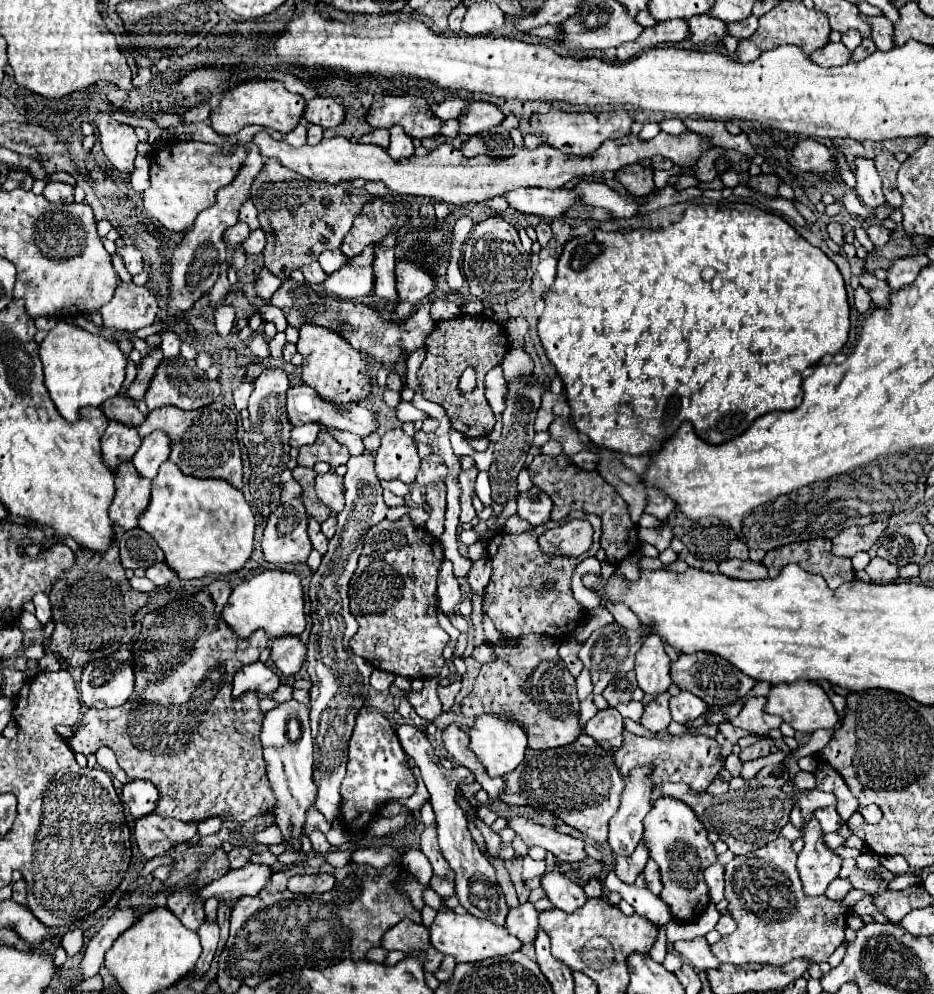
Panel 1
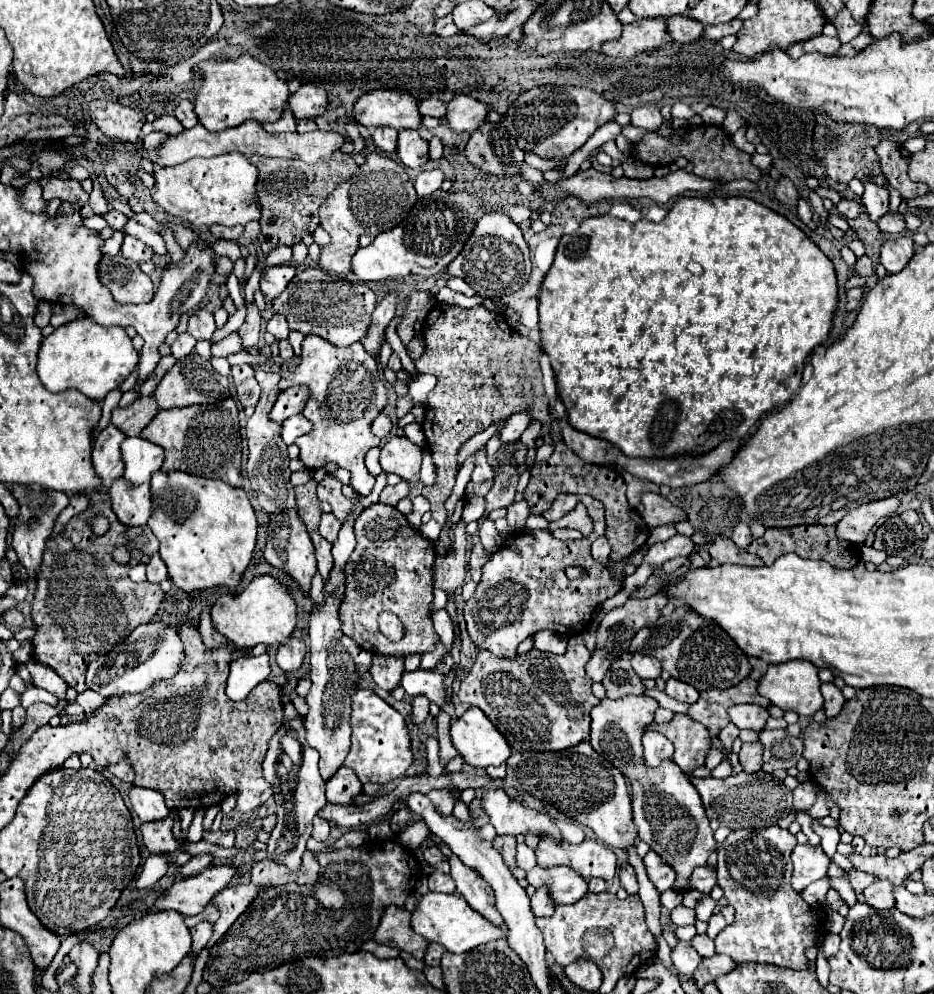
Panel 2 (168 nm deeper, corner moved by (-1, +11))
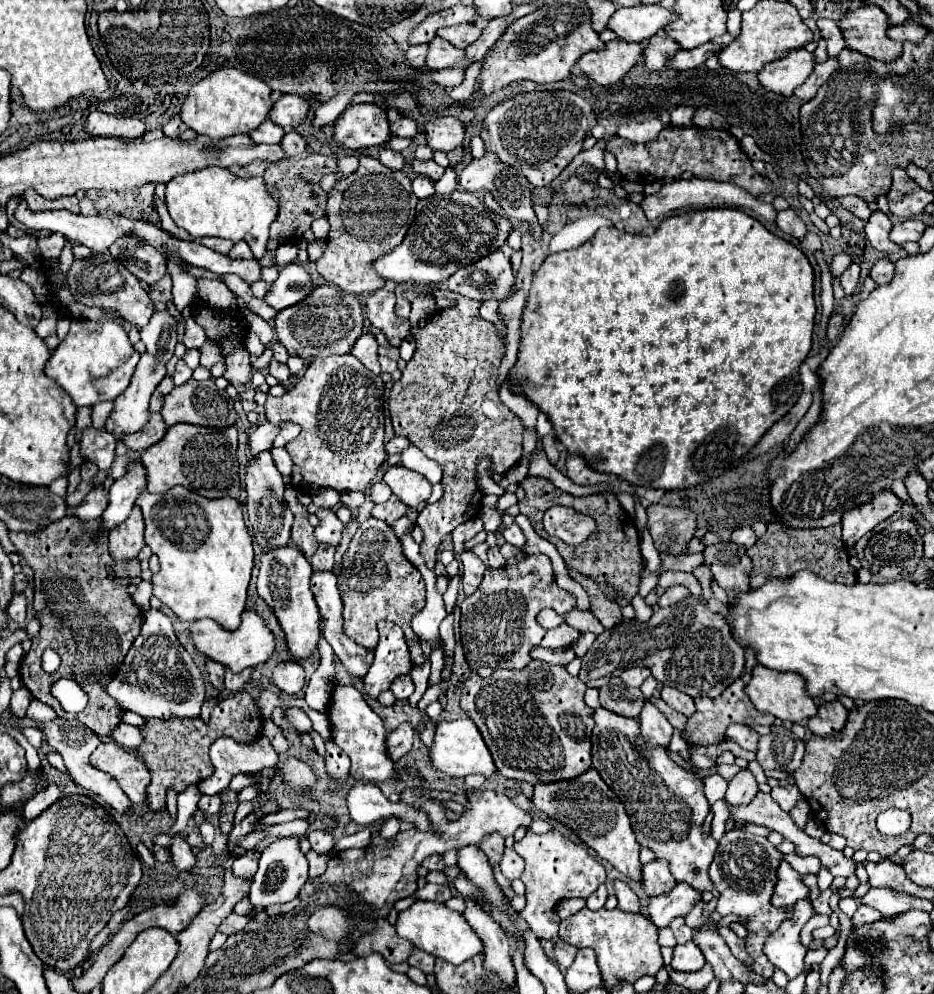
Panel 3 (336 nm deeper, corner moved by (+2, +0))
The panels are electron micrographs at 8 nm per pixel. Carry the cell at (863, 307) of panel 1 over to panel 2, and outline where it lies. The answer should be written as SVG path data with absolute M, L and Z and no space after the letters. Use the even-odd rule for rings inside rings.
M853 287L853 289L847 291L847 309L849 311L853 311L853 309L859 307L859 303L863 299L863 291L865 291L863 287Z

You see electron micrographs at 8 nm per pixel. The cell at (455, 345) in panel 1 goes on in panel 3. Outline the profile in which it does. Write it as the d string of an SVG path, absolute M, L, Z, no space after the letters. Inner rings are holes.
M456 294L454 300L456 300L456 306L434 312L424 326L416 326L412 330L412 338L416 342L414 356L406 364L402 378L394 384L390 392L390 416L392 416L396 436L408 438L416 448L420 448L428 458L436 460L444 470L444 478L442 478L444 496L436 504L426 506L416 520L416 524L424 532L420 554L426 560L426 566L430 570L434 570L436 550L440 542L444 540L444 536L450 534L458 524L476 518L482 508L480 490L476 482L476 468L478 468L480 456L490 458L492 474L506 474L512 466L518 464L522 456L522 434L524 434L524 426L520 418L514 412L510 412L498 398L496 378L498 378L500 360L504 356L504 342L500 340L496 326L480 318L478 308L482 306L482 302L468 300L460 294ZM476 490L478 490L478 504L472 504Z

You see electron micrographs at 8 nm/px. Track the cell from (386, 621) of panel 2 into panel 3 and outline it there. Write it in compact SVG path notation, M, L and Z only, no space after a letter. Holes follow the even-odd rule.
M378 624L380 642L374 648L374 664L372 670L364 676L364 690L376 698L380 692L388 690L396 676L408 674L410 660L408 660L408 646L402 636L402 630L396 624Z

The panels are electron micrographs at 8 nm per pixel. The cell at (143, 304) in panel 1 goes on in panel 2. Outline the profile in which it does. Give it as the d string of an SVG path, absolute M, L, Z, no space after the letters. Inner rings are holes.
M103 255L99 263L99 277L101 283L111 289L113 299L123 305L149 303L155 295L149 275L145 275L135 261L129 261L123 255Z

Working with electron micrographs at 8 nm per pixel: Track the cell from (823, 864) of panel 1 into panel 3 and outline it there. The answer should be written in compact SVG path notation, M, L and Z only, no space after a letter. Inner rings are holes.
M780 862L778 866L778 880L774 886L774 894L772 894L772 904L774 906L792 906L794 902L802 900L808 896L808 888L802 884L800 874L796 870L792 870L792 866L788 862Z

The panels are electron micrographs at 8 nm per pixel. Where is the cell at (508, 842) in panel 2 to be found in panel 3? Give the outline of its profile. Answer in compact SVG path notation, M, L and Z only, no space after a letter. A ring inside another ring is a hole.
M490 834L486 836L480 844L478 844L484 854L488 856L488 860L492 860L492 864L500 864L500 858L502 858L502 850L504 850L504 838L500 834Z

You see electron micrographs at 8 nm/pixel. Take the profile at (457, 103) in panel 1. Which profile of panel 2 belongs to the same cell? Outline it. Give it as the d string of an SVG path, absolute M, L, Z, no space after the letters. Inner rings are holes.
M427 99L419 103L419 111L421 115L431 115L431 117L443 117L447 111L447 103L439 101L439 99Z

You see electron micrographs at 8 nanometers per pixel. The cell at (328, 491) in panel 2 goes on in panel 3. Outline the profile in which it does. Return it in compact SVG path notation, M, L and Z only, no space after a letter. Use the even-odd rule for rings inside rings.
M318 508L316 510L318 516L318 526L316 526L316 540L330 544L330 546L338 546L342 540L342 530L344 524L338 520L338 516L334 514L334 510L326 510L326 508Z

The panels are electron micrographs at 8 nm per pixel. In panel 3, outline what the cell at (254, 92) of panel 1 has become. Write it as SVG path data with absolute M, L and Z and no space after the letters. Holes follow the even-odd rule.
M220 68L190 88L182 102L180 118L198 134L206 134L210 138L228 138L234 134L248 134L248 130L260 126L260 122L268 118L270 108L270 90L260 78L248 76L234 68Z

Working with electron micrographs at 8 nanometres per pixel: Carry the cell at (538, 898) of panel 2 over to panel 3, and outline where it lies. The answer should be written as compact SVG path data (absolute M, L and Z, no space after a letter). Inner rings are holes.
M550 830L546 834L526 832L526 836L514 844L514 850L524 858L524 872L520 880L526 886L526 906L520 910L520 916L528 922L528 928L540 938L550 940L554 944L554 962L562 972L572 966L578 948L566 944L558 936L558 916L554 914L554 906L564 898L588 898L600 884L606 880L604 866L588 854L584 846L574 844L558 830Z

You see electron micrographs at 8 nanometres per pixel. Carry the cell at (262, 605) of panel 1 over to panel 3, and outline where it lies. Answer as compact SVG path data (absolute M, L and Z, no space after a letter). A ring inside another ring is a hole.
M244 612L242 624L234 632L228 632L228 630L220 628L216 622L206 620L206 618L196 620L190 624L190 636L192 636L192 642L198 652L202 652L210 660L220 662L222 666L230 668L234 674L242 672L244 668L254 668L258 664L264 664L274 650L274 636L266 628L266 622L256 612Z

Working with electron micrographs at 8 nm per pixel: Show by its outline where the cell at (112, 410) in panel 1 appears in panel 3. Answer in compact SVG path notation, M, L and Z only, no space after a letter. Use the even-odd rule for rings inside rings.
M150 414L148 426L144 426L144 430L138 430L138 432L134 432L134 434L124 436L124 442L122 442L122 444L124 444L128 450L144 452L146 448L158 444L158 442L164 438L166 430L168 430L168 426L166 426L166 422L162 420L162 416L160 416L160 414Z

